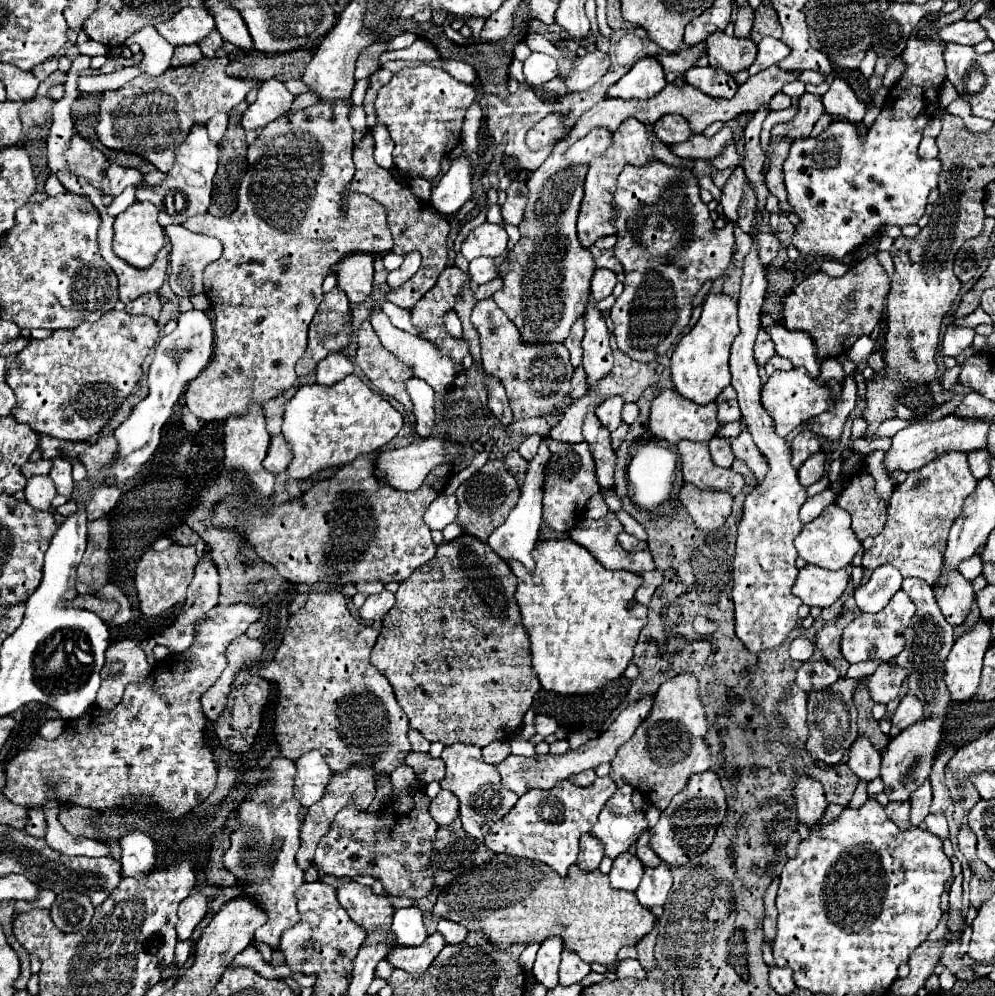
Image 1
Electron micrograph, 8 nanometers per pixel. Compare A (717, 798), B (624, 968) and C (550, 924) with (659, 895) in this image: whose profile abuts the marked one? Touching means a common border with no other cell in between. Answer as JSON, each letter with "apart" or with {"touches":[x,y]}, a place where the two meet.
{"A":{"touches":[666,863]},"B":"apart","C":{"touches":[639,902]}}

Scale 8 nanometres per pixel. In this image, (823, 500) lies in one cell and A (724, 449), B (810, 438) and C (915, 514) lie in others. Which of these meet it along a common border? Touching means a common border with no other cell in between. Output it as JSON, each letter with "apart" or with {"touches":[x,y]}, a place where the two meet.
{"A":"apart","B":"apart","C":"apart"}

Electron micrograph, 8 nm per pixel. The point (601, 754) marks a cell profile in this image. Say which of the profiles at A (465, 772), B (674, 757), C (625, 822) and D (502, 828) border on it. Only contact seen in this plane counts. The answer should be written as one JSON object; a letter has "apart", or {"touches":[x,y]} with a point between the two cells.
{"A":{"touches":[502,785]},"B":{"touches":[635,728]},"C":"apart","D":{"touches":[543,790]}}

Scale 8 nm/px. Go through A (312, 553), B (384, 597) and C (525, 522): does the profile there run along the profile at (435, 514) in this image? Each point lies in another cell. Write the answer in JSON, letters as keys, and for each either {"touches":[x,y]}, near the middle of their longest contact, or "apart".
{"A":{"touches":[425,510]},"B":"apart","C":"apart"}

